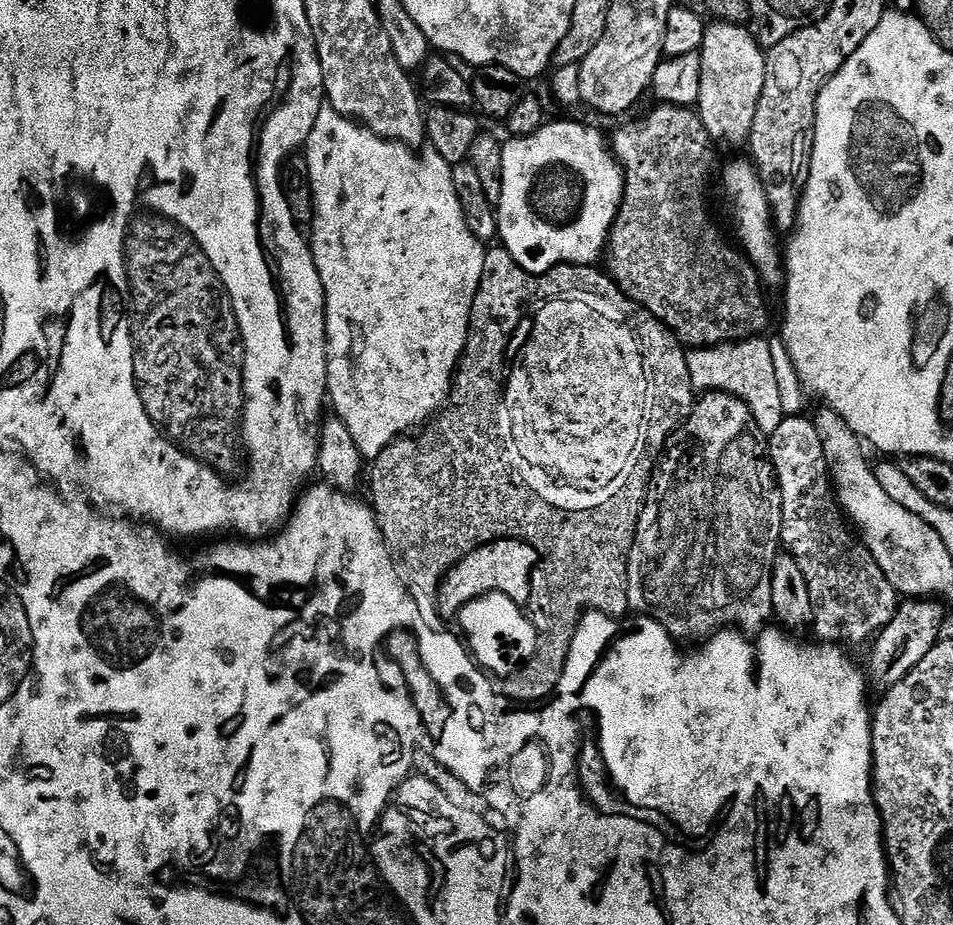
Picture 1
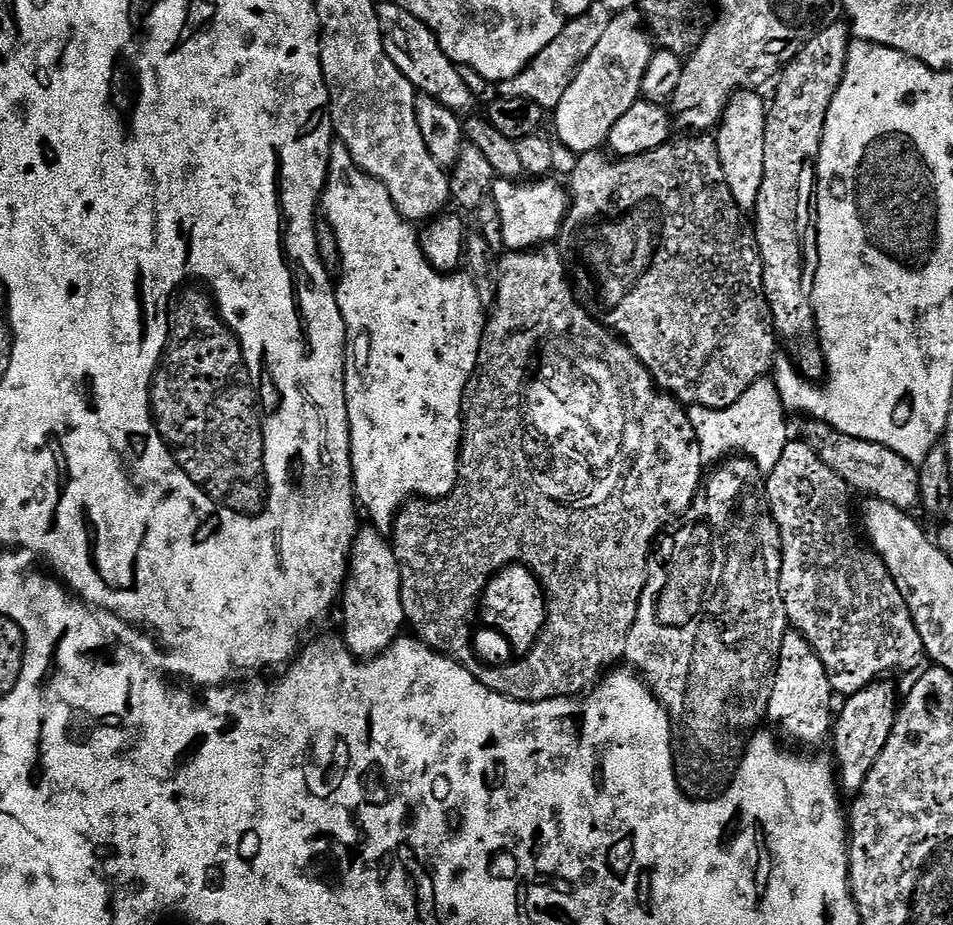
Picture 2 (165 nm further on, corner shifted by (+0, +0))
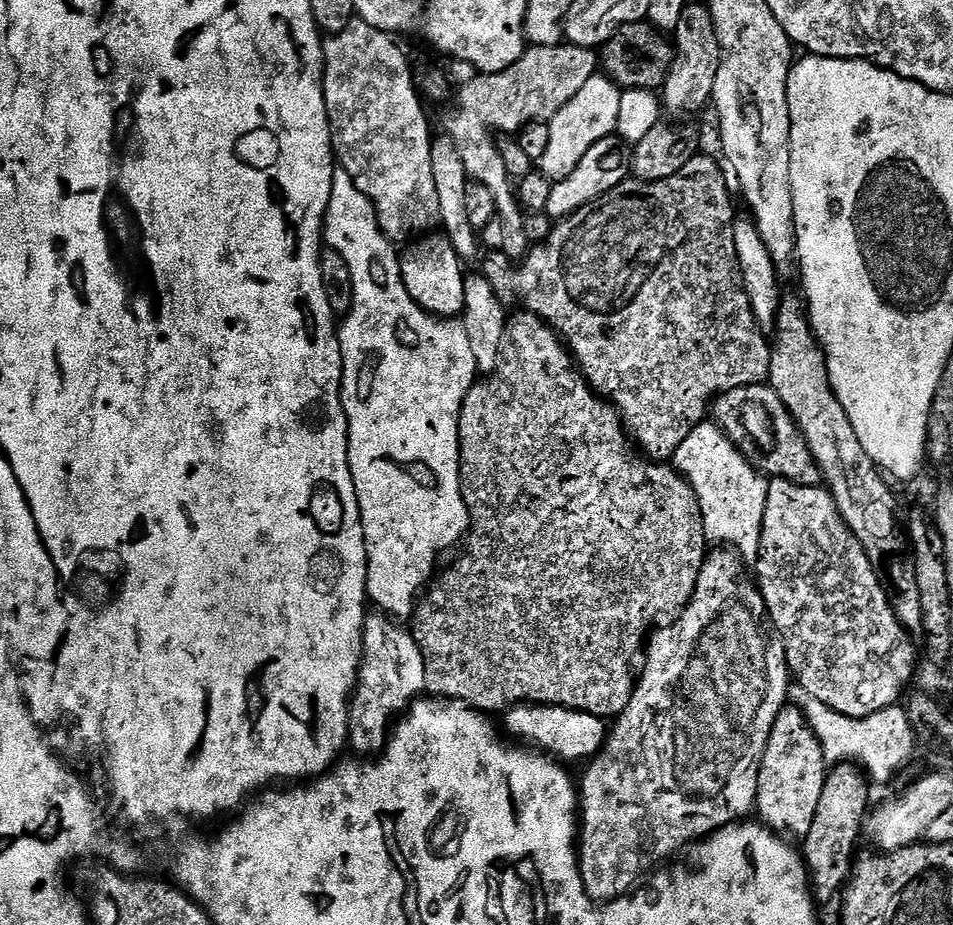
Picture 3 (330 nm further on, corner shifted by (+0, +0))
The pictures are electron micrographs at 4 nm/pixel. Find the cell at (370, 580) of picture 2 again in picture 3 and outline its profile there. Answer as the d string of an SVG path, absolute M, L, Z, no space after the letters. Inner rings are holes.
M368 614L364 618L364 653L348 710L350 748L361 752L364 758L383 749L390 735L390 725L407 712L415 700L421 699L426 689L426 666L415 636L407 627L399 628L393 617L375 615Z

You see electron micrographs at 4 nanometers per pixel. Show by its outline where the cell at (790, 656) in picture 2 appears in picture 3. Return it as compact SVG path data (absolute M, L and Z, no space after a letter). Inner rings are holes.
M786 706L776 716L763 754L762 766L759 767L755 809L761 816L761 823L778 834L804 837L813 824L829 771L825 752L812 728L808 726L806 715L799 707Z

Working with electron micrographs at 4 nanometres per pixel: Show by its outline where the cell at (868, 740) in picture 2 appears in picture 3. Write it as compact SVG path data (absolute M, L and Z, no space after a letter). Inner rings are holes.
M851 762L835 765L825 778L813 824L802 837L802 855L808 868L808 882L812 886L813 897L821 905L841 895L852 873L854 857L857 855L856 843L860 840L860 832L862 836L865 831L866 817L870 812L868 784L869 777L857 765Z

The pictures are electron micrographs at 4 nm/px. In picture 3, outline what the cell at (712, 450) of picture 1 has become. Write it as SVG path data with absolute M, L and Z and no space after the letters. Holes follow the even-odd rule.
M712 550L704 557L704 565L698 574L696 589L692 591L688 603L679 609L680 620L674 621L669 628L657 627L651 633L646 644L646 655L643 657L644 673L642 671L639 673L630 702L624 712L615 717L613 724L616 725L613 728L611 725L602 751L591 761L592 768L585 770L584 781L579 781L578 863L584 889L588 891L591 900L616 902L627 897L635 889L632 887L635 886L639 876L647 877L653 869L660 866L655 864L670 859L675 852L682 851L687 844L692 844L695 840L703 841L727 824L743 821L747 817L744 815L748 811L752 812L756 807L759 767L762 766L763 754L766 752L776 716L783 711L790 700L790 673L788 659L784 657L784 642L779 638L774 639L773 629L766 619L766 609L760 589L750 575L749 569L747 572L744 567L746 567L745 561L732 550Z

